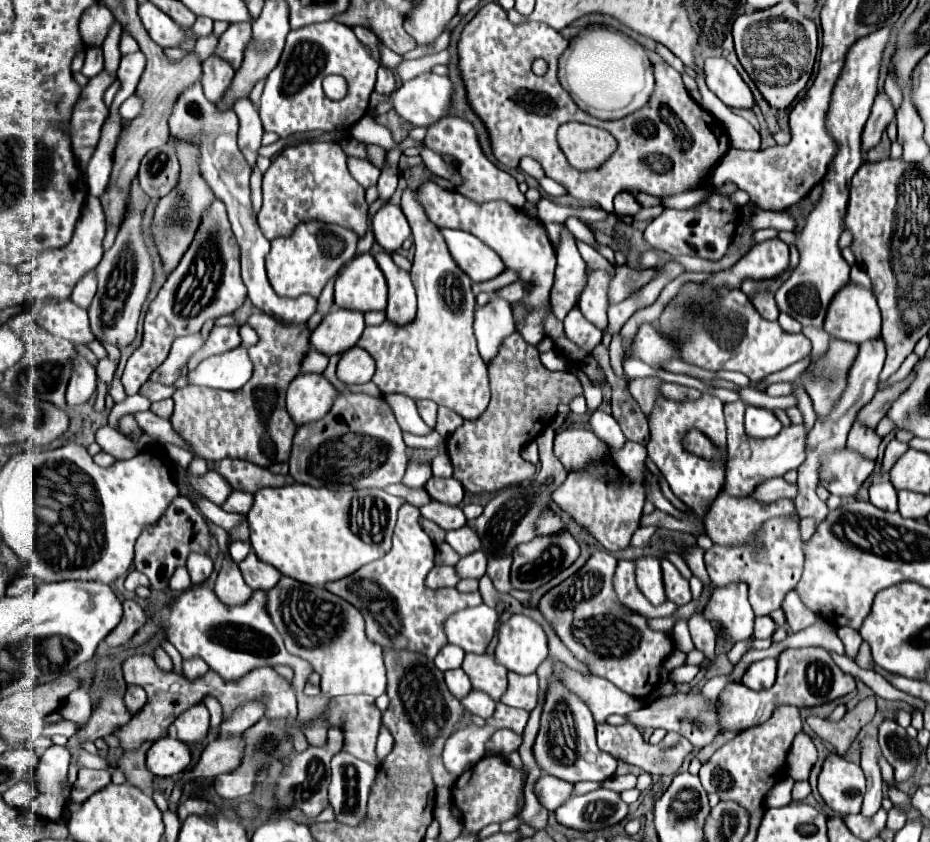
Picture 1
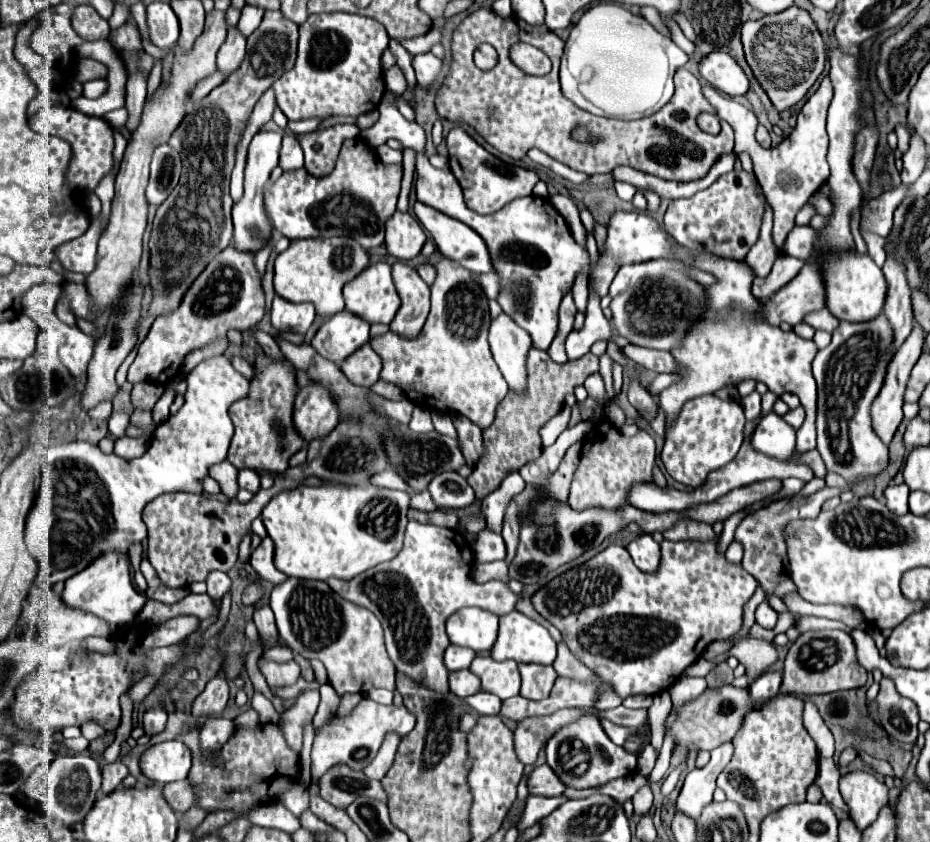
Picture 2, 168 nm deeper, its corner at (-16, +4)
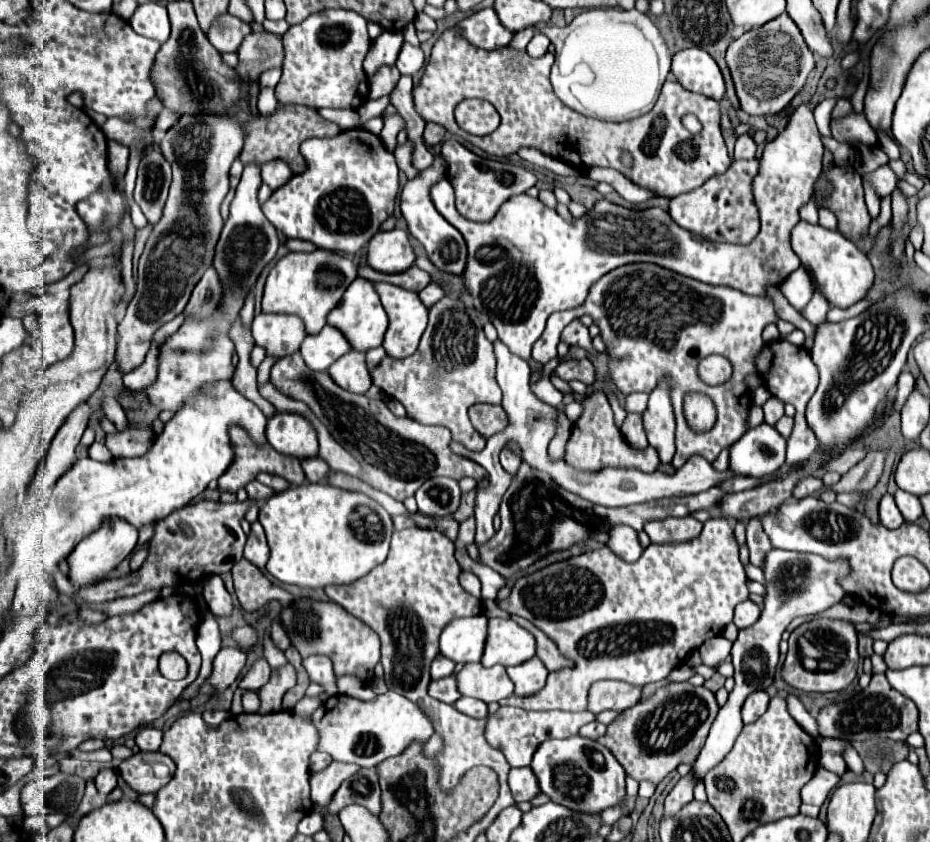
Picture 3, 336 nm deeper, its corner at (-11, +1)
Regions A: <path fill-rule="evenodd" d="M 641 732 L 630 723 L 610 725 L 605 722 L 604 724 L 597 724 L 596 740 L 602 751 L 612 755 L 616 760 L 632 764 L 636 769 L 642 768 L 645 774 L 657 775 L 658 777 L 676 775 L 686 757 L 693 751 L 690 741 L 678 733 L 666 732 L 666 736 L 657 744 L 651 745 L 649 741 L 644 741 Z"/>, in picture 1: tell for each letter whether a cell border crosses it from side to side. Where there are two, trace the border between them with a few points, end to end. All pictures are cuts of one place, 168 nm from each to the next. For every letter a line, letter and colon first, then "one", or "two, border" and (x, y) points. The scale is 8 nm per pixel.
A: one

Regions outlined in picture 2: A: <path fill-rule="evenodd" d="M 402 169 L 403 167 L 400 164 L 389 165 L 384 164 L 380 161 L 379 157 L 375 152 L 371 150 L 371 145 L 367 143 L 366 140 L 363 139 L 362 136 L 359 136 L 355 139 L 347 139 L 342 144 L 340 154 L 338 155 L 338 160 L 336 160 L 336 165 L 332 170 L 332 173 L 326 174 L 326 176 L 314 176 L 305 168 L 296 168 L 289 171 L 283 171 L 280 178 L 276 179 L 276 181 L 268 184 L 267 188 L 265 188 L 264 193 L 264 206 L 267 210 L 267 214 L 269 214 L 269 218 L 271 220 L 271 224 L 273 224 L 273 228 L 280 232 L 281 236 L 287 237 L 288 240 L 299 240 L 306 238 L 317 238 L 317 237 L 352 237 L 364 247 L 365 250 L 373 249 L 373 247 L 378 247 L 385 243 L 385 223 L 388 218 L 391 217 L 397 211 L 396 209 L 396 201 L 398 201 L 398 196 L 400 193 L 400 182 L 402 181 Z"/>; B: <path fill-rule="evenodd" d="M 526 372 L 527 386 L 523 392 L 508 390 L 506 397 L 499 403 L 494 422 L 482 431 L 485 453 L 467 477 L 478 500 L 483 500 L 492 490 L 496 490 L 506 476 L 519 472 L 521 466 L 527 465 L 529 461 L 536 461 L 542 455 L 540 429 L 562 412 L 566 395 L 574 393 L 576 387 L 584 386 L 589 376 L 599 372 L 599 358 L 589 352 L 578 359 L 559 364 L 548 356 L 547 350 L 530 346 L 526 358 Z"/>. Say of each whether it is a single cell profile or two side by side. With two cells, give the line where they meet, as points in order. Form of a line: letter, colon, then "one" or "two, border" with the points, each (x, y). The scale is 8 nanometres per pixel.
A: one
B: one

